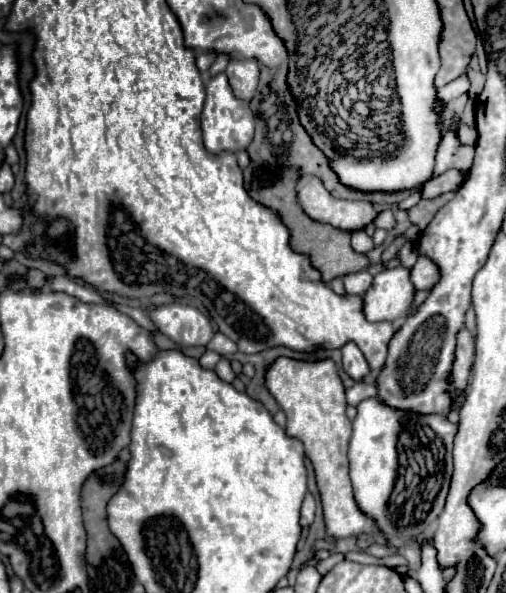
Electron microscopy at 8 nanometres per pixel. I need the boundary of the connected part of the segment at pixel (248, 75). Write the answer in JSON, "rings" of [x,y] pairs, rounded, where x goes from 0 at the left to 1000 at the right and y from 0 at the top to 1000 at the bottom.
{"rings":[[[504,99],[453,103],[445,123],[457,137],[457,150],[464,150],[464,164],[480,164],[480,170],[496,170],[512,140],[512,106]]]}

